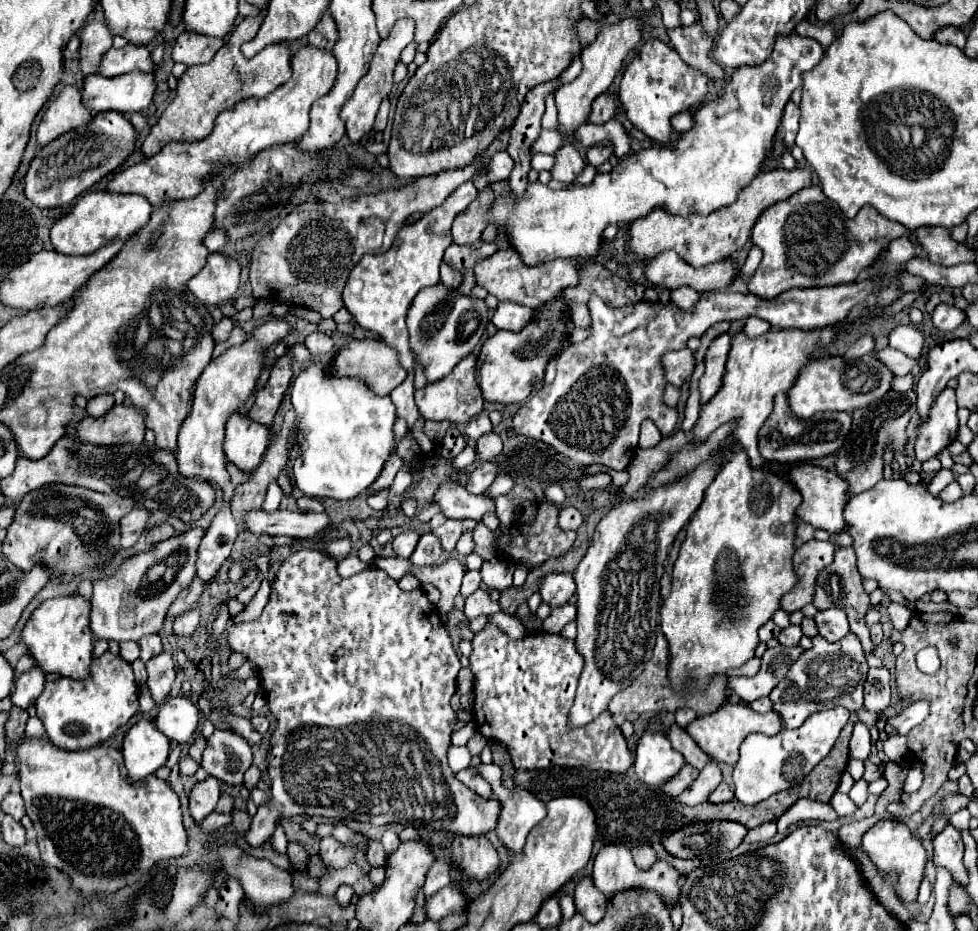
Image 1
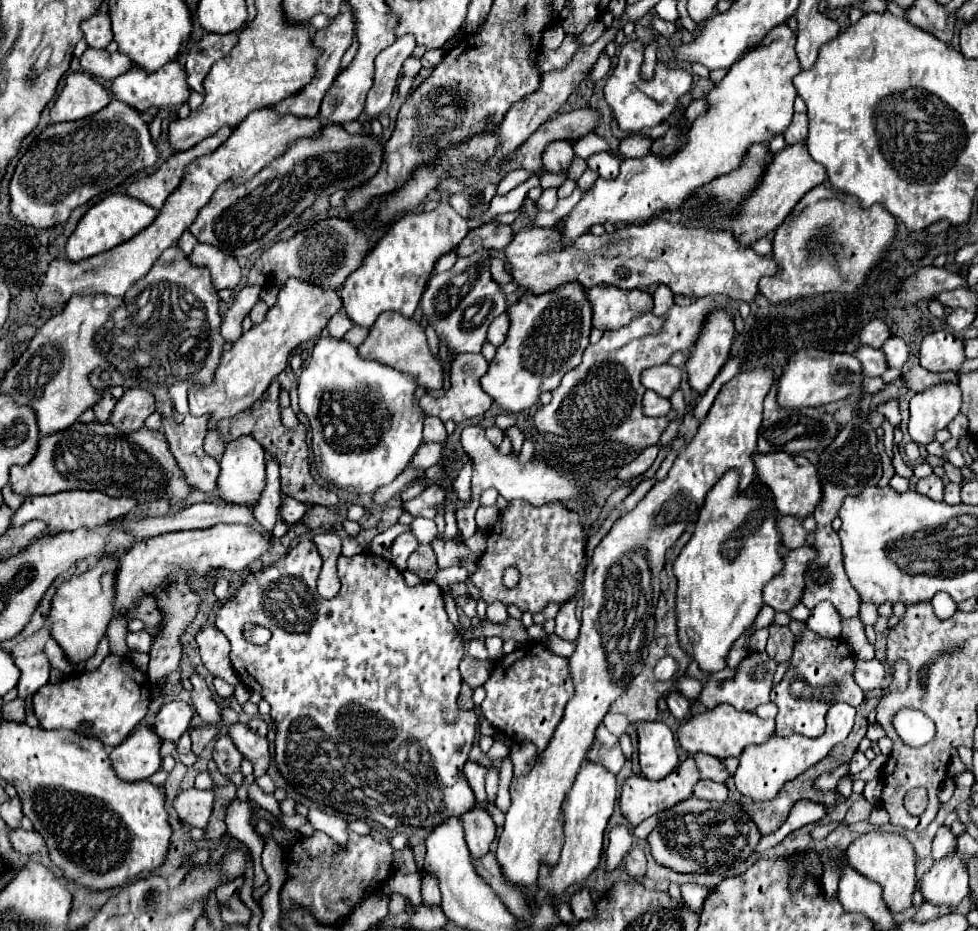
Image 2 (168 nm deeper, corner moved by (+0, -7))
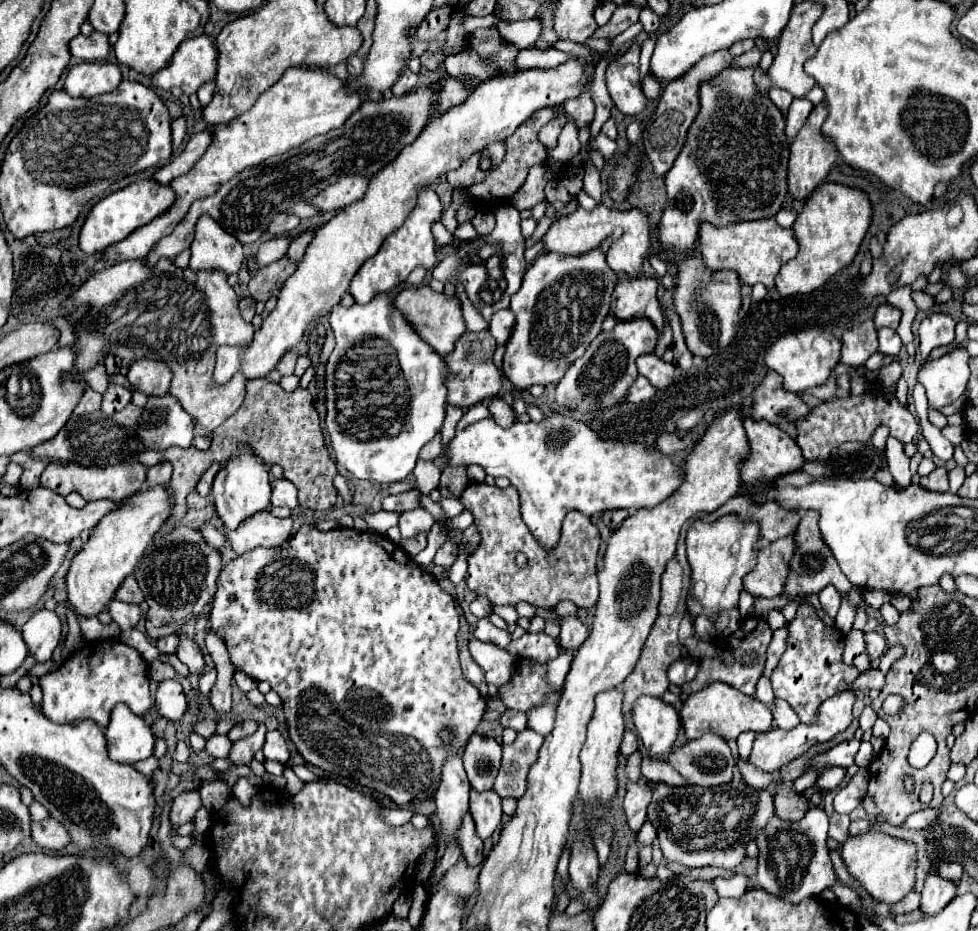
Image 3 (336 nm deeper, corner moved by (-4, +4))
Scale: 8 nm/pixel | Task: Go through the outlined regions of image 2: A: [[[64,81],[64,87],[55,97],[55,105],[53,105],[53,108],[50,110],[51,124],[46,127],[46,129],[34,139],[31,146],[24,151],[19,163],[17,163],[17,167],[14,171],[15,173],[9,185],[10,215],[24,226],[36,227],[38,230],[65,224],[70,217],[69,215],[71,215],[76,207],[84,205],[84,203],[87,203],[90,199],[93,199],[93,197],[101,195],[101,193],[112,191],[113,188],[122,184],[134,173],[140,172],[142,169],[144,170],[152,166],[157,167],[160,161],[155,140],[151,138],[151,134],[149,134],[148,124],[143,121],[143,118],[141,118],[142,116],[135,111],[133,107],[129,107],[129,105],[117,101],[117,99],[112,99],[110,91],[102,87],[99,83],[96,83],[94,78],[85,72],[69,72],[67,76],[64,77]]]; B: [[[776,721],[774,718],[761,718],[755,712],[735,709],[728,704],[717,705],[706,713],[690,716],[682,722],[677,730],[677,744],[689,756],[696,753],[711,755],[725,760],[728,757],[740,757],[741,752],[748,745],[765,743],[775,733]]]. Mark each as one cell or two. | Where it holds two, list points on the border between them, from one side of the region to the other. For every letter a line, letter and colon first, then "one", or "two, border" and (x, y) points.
A: two, border (112, 99), (99, 110), (85, 118), (51, 124)
B: one

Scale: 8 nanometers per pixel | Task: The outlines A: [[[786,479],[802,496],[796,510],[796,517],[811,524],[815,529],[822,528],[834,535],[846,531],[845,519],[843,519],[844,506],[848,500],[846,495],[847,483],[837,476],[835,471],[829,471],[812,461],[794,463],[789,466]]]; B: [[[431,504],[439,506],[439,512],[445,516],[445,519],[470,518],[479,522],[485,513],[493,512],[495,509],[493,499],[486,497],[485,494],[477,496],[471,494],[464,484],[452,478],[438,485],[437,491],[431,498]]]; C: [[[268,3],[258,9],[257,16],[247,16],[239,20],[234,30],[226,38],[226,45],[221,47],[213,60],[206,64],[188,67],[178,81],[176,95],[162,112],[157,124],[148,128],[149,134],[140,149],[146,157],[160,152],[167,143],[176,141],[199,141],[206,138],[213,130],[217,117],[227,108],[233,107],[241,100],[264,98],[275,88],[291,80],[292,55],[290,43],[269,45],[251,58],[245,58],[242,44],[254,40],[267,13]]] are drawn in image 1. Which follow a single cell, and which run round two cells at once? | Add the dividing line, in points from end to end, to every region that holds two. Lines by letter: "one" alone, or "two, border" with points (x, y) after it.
A: one
B: one
C: one

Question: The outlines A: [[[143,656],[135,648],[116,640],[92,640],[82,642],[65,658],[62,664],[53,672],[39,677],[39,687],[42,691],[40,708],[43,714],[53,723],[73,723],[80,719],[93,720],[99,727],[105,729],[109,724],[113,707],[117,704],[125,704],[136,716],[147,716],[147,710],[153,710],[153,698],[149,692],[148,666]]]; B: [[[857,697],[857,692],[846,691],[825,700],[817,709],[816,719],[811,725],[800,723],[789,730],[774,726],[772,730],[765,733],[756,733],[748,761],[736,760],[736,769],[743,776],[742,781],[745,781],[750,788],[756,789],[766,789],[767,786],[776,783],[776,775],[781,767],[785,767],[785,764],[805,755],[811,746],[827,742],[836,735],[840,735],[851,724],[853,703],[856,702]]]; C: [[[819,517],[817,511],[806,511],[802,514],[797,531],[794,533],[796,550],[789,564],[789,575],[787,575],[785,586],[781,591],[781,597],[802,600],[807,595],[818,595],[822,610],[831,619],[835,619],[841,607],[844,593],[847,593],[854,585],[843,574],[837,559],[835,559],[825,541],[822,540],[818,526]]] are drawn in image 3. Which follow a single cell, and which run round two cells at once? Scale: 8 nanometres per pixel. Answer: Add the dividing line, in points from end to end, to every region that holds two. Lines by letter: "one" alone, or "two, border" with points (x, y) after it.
A: one
B: two, border (747, 761), (761, 769), (775, 775)
C: two, border (818, 594), (827, 584), (831, 584), (842, 596)

